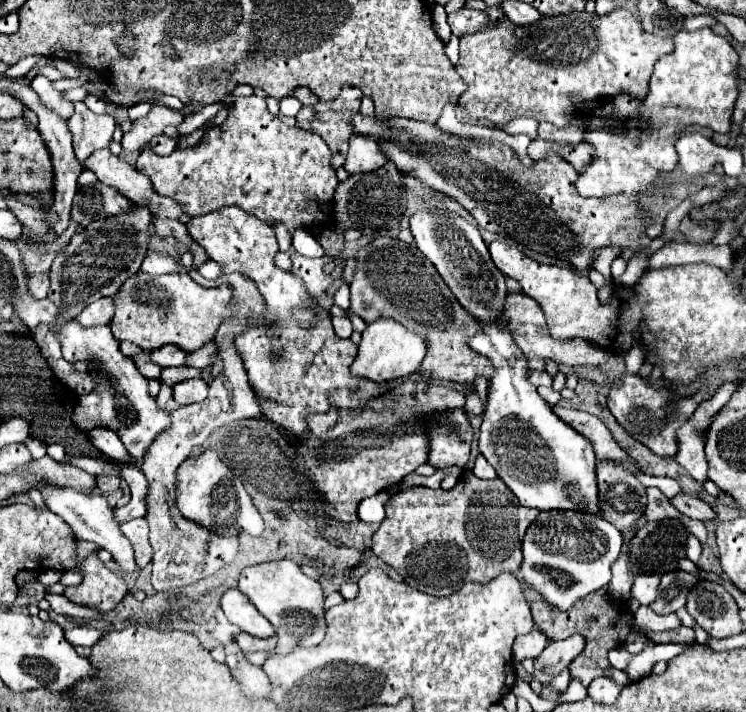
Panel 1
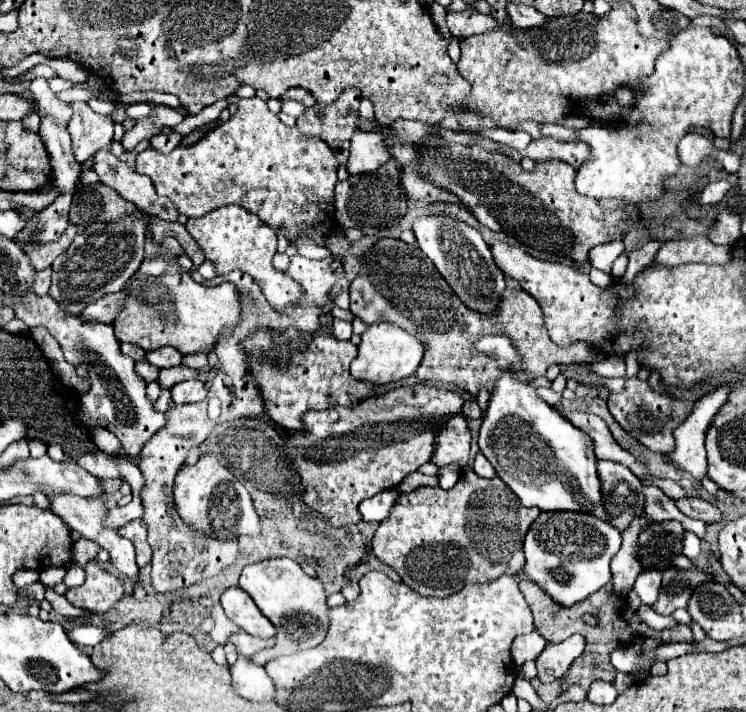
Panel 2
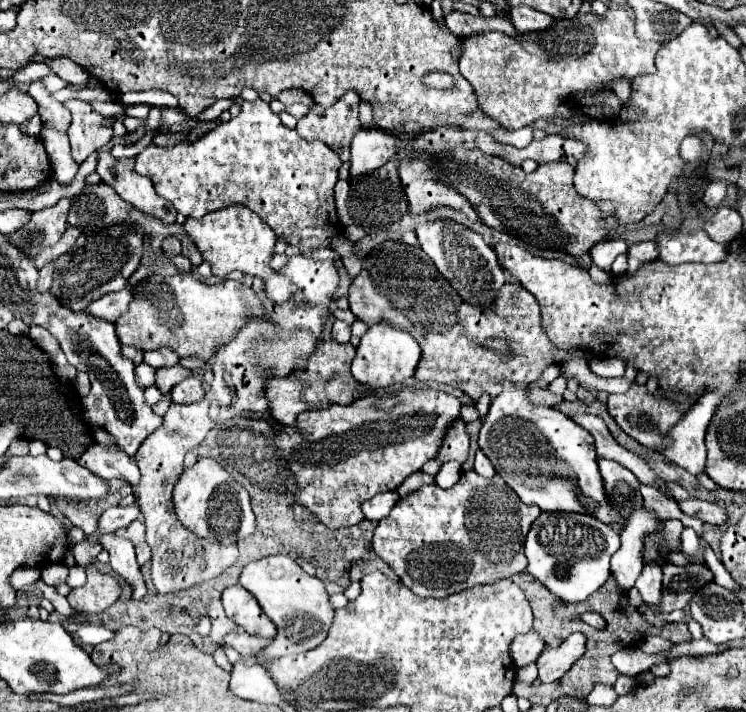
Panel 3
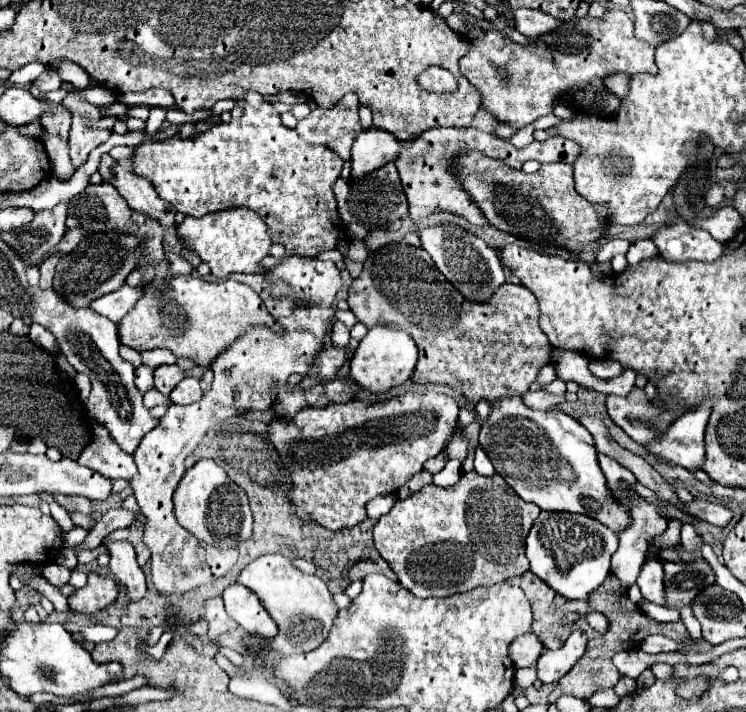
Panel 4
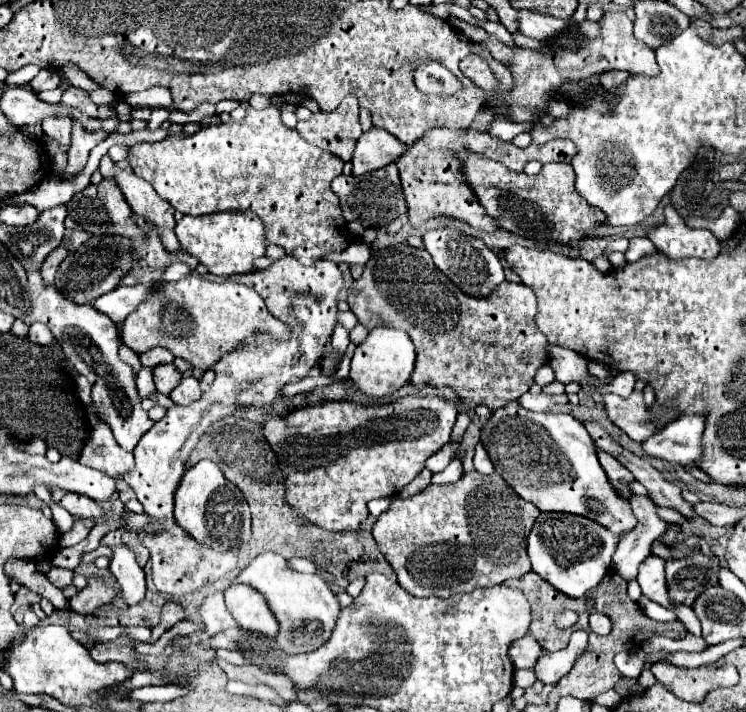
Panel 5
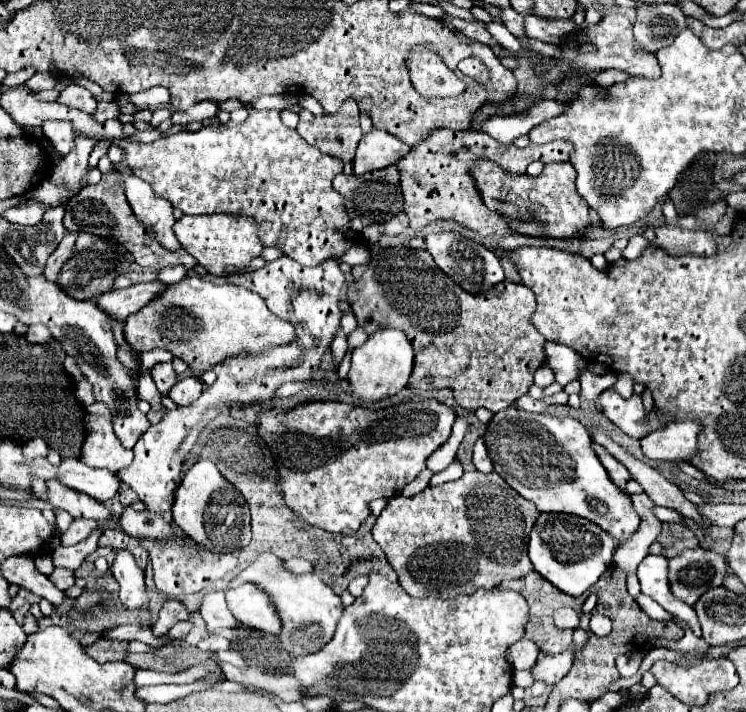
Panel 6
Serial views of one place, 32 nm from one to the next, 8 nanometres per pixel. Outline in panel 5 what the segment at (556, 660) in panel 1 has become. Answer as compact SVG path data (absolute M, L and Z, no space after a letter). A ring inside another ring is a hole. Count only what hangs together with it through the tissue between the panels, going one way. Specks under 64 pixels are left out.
M576 630L566 648L558 652L544 652L534 666L536 678L544 684L556 684L564 674L570 672L578 656L584 652L586 642L588 642L588 634L584 630Z

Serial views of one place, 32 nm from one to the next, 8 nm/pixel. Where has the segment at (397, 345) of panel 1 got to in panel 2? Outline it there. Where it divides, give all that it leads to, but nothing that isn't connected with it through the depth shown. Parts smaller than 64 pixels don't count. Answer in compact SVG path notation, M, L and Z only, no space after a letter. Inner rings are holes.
M378 322L366 328L362 342L358 344L358 356L350 366L350 374L358 380L372 384L388 384L412 376L424 358L424 344L410 332L402 330L392 322Z

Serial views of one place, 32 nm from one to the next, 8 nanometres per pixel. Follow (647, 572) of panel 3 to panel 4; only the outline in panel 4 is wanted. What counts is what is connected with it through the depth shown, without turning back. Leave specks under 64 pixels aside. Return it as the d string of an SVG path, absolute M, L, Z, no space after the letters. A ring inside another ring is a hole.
M646 560L640 576L636 580L644 600L654 602L654 604L664 604L664 572L662 572L662 562L658 560Z

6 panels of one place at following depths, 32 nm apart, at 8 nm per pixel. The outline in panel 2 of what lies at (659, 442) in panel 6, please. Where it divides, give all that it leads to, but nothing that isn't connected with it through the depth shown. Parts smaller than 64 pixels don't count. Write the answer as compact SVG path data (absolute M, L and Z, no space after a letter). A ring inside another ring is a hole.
M716 388L708 396L700 398L696 402L696 408L676 428L676 452L672 452L672 460L690 472L696 480L702 480L706 476L706 450L704 450L704 436L706 430L714 418L714 414L720 410L720 406L728 400L730 388Z

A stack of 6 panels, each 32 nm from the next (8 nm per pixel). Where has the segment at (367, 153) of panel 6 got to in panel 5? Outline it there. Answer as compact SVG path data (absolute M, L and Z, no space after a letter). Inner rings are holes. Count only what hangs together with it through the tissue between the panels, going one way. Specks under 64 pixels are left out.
M372 128L364 132L356 142L352 158L352 174L362 176L366 172L384 168L386 164L394 162L400 156L400 152L404 152L404 148L406 144L402 144L390 132Z

